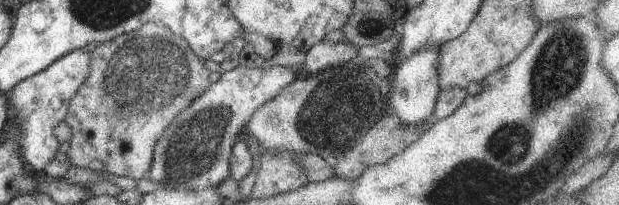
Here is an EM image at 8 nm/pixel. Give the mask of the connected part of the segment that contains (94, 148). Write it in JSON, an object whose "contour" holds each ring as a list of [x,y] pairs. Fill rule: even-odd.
{"contour":[[[149,22],[142,25],[138,30],[131,33],[121,34],[114,40],[100,43],[95,51],[90,53],[90,74],[85,80],[85,83],[77,90],[77,93],[71,98],[70,106],[68,107],[67,115],[64,122],[71,127],[73,135],[70,139],[70,148],[67,155],[70,162],[75,167],[87,167],[87,169],[96,170],[101,174],[106,173],[115,174],[125,177],[131,177],[135,181],[145,178],[145,173],[149,171],[151,162],[154,156],[155,144],[159,141],[161,134],[165,131],[165,128],[180,114],[187,106],[197,99],[212,83],[209,80],[211,72],[204,67],[204,60],[202,60],[194,51],[190,48],[186,39],[183,39],[180,35],[173,33],[166,25],[159,22]]]}

